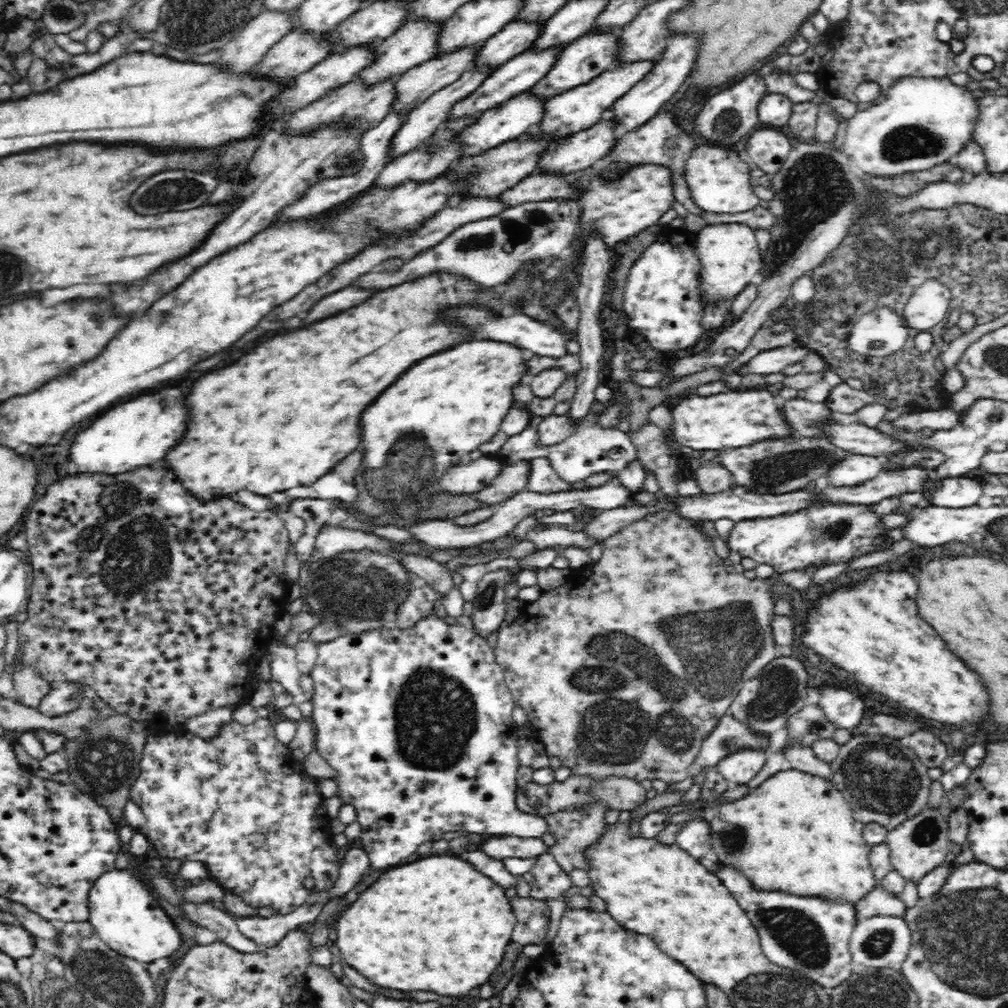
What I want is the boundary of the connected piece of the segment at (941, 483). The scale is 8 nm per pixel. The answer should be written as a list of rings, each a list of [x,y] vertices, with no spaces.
[[[970,474],[948,475],[938,479],[930,477],[921,484],[924,503],[958,508],[976,505],[982,496],[983,482]]]

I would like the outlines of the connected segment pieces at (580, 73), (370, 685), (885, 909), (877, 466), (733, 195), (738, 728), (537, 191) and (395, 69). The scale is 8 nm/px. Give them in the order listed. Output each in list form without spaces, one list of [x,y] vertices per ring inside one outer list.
[[[590,31],[580,38],[573,40],[559,50],[556,60],[552,62],[546,74],[539,78],[532,86],[525,88],[524,94],[535,96],[542,100],[552,95],[562,94],[575,86],[586,84],[604,71],[611,70],[616,63],[615,52],[617,51],[617,35],[613,32]]]
[[[428,616],[419,620],[412,628],[400,629],[396,626],[387,628],[377,627],[360,632],[347,633],[330,638],[317,644],[317,659],[312,672],[315,692],[311,698],[313,704],[313,723],[315,724],[315,740],[318,754],[338,774],[334,777],[338,783],[336,795],[343,804],[353,805],[357,821],[361,826],[360,844],[370,858],[368,866],[363,870],[362,878],[370,882],[370,874],[380,868],[390,868],[403,858],[416,853],[422,843],[432,843],[440,840],[445,832],[466,830],[469,833],[490,834],[497,836],[514,835],[520,838],[538,838],[547,833],[548,821],[545,817],[532,816],[516,807],[516,774],[521,767],[518,757],[519,737],[516,735],[517,726],[512,720],[512,710],[516,706],[512,691],[504,678],[504,669],[495,659],[495,652],[488,643],[487,637],[476,633],[472,627],[446,624],[440,617]]]
[[[880,882],[876,884],[856,902],[857,920],[869,915],[885,914],[903,917],[906,912],[906,904],[900,893],[890,891],[882,887]]]
[[[850,454],[836,464],[828,474],[829,484],[834,486],[859,485],[873,479],[886,468],[882,458],[872,455]]]
[[[710,144],[696,146],[690,151],[685,162],[683,179],[686,180],[690,198],[700,210],[716,214],[736,214],[755,208],[760,198],[750,187],[750,169],[753,167],[734,148],[724,148]]]
[[[724,714],[716,724],[716,728],[701,743],[700,752],[694,758],[690,768],[696,770],[694,774],[698,775],[702,766],[703,768],[716,767],[724,756],[740,748],[768,750],[768,746],[763,746],[764,739],[762,735],[754,735],[754,732],[736,722],[732,716]]]
[[[538,174],[520,180],[516,186],[502,192],[497,200],[503,206],[503,210],[520,206],[525,202],[538,202],[552,200],[554,198],[572,198],[572,190],[568,190],[566,178],[550,176],[550,174]]]
[[[406,21],[394,34],[373,45],[371,63],[364,65],[352,79],[365,86],[374,86],[374,83],[378,84],[378,82],[390,80],[390,78],[397,78],[409,68],[429,61],[435,53],[439,27],[440,23],[436,22]]]

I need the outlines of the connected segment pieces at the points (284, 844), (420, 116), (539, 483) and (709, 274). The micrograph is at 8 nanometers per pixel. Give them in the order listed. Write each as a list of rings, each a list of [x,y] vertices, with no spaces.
[[[258,717],[256,722],[247,726],[242,726],[234,721],[229,722],[217,736],[210,739],[199,738],[189,731],[186,734],[174,734],[174,732],[149,729],[146,743],[142,749],[142,758],[140,758],[140,772],[129,790],[129,798],[146,815],[147,824],[144,830],[140,829],[138,832],[145,835],[150,844],[154,844],[152,852],[158,850],[162,854],[162,858],[184,858],[184,860],[204,862],[208,869],[208,878],[216,878],[215,881],[222,885],[224,890],[239,896],[250,906],[271,906],[276,915],[290,914],[314,894],[330,891],[332,886],[335,886],[335,882],[338,882],[343,850],[332,842],[333,835],[330,833],[332,818],[328,816],[328,810],[324,804],[325,798],[320,793],[320,785],[316,778],[301,770],[296,761],[292,760],[288,746],[276,739],[274,724],[270,718]]]
[[[472,67],[465,70],[456,81],[443,86],[440,90],[433,92],[423,103],[416,105],[410,112],[407,112],[405,121],[394,131],[387,146],[387,158],[398,158],[411,150],[424,145],[434,134],[440,124],[444,123],[447,110],[451,104],[463,96],[470,94],[478,85],[492,72],[483,68]]]
[[[536,456],[531,458],[528,463],[525,488],[529,491],[535,493],[551,493],[562,489],[573,489],[574,487],[578,487],[578,489],[590,487],[584,481],[568,484],[560,480],[560,477],[556,476],[557,472],[552,468],[547,458]]]
[[[707,224],[693,235],[693,250],[698,265],[698,294],[700,302],[706,306],[731,303],[749,284],[757,281],[762,258],[755,230],[746,224]]]

